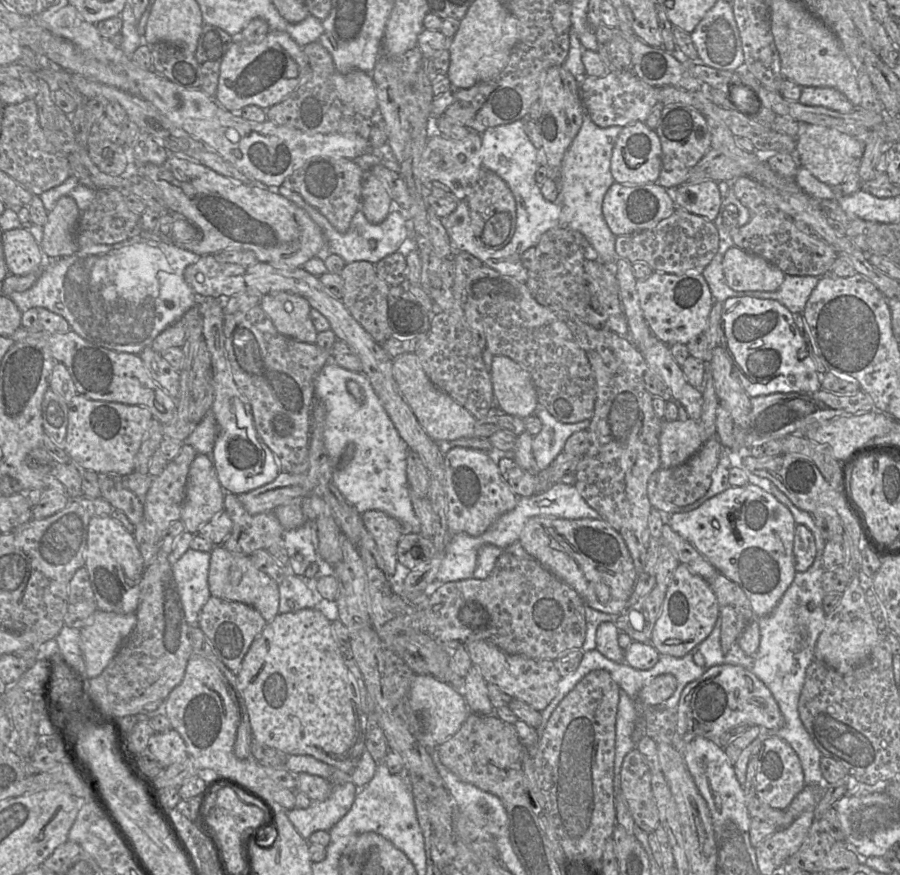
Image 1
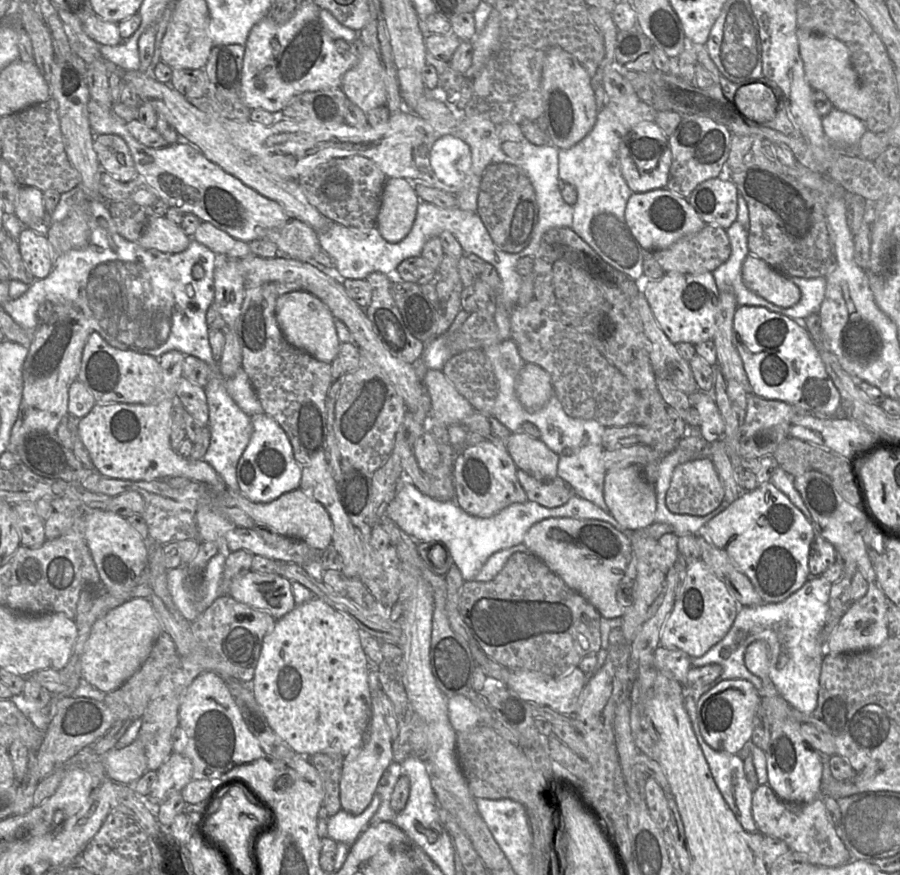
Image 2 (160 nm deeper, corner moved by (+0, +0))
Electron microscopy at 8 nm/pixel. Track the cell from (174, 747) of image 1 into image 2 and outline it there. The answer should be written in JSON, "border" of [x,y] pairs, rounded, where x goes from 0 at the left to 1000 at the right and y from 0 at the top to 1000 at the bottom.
{"border":[[[191,859],[174,881],[174,891],[164,911],[164,920],[174,934],[174,922],[189,907],[202,904],[214,890],[214,874],[207,862]]]}

